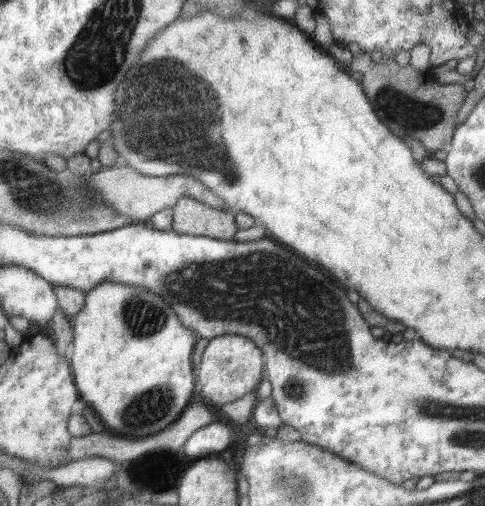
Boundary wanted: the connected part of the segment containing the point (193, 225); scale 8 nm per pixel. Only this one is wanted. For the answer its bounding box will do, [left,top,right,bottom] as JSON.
[175,197,239,241]

